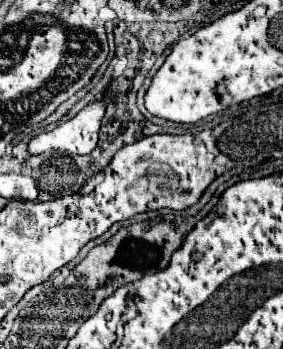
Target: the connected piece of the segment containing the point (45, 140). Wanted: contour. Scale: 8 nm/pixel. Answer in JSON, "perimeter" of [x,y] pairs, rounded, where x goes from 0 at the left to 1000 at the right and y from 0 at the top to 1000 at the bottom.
{"perimeter":[[[375,264],[353,284],[290,309],[261,338],[219,350],[191,372],[127,384],[99,407],[99,436],[131,444],[170,430],[233,430],[247,441],[318,441],[339,424],[353,350],[382,292],[389,269]]]}

